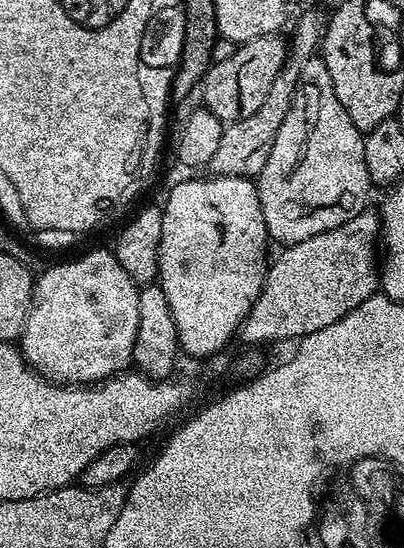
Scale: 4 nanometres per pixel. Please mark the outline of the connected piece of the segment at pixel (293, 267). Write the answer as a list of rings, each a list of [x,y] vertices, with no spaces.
[[[364,211],[348,223],[340,223],[340,227],[332,227],[332,231],[324,231],[320,235],[312,235],[312,239],[304,239],[304,243],[285,246],[278,258],[269,262],[266,278],[262,284],[260,295],[248,311],[240,330],[240,337],[247,341],[247,346],[262,347],[269,341],[290,341],[301,339],[321,331],[331,323],[336,323],[348,311],[360,307],[364,299],[374,296],[380,289],[380,217],[377,212]]]

